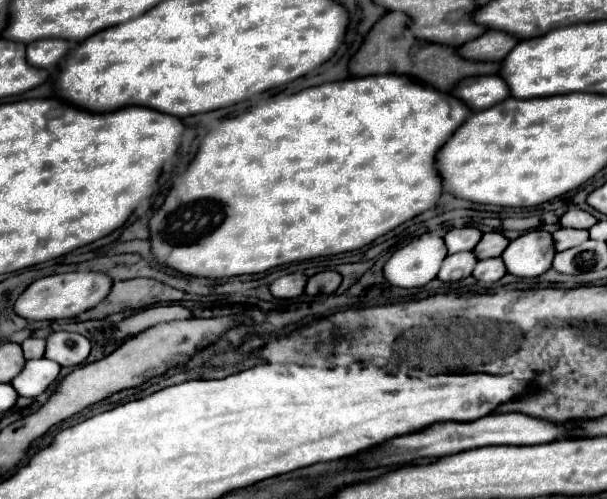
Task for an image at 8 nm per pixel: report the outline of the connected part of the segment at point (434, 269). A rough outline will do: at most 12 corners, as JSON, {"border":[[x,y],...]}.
{"border":[[423,235],[383,265],[395,287],[423,287],[437,277],[447,247]]}

